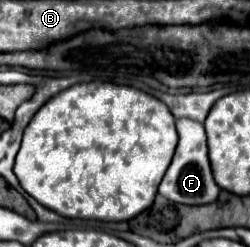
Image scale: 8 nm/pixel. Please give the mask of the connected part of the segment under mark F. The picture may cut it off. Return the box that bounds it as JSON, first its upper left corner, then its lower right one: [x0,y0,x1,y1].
[160,120,220,206]

